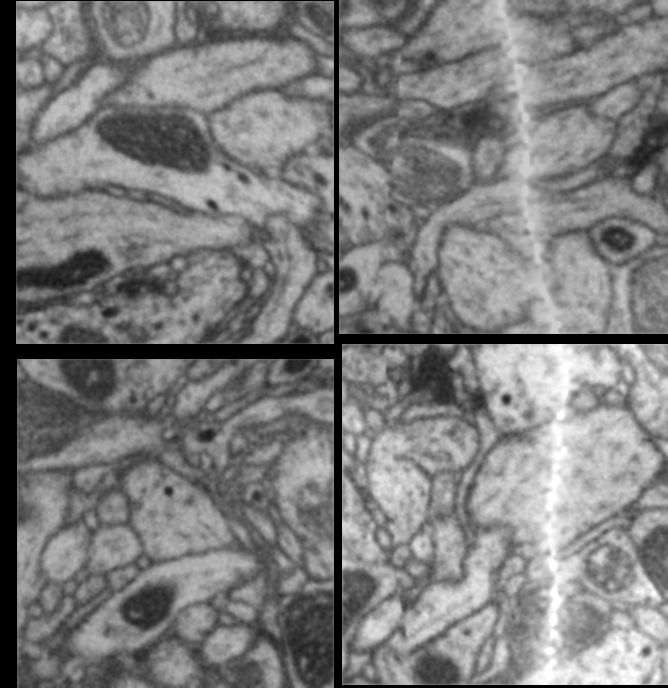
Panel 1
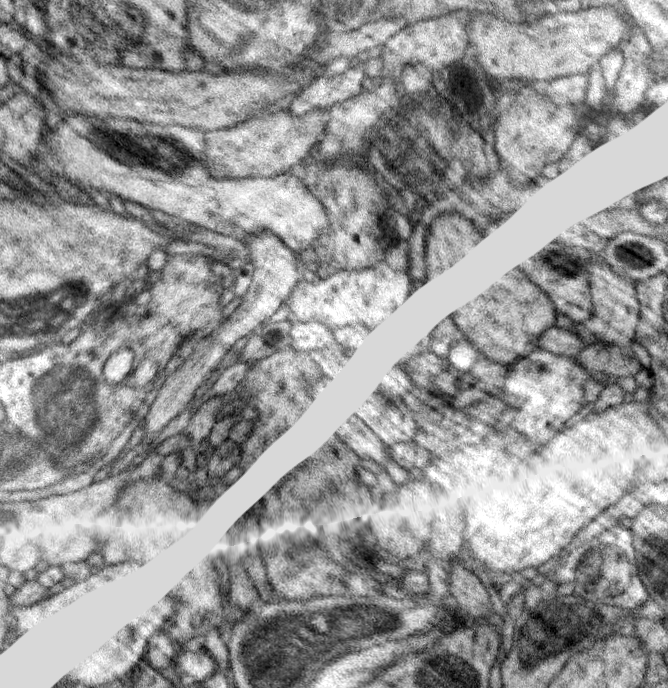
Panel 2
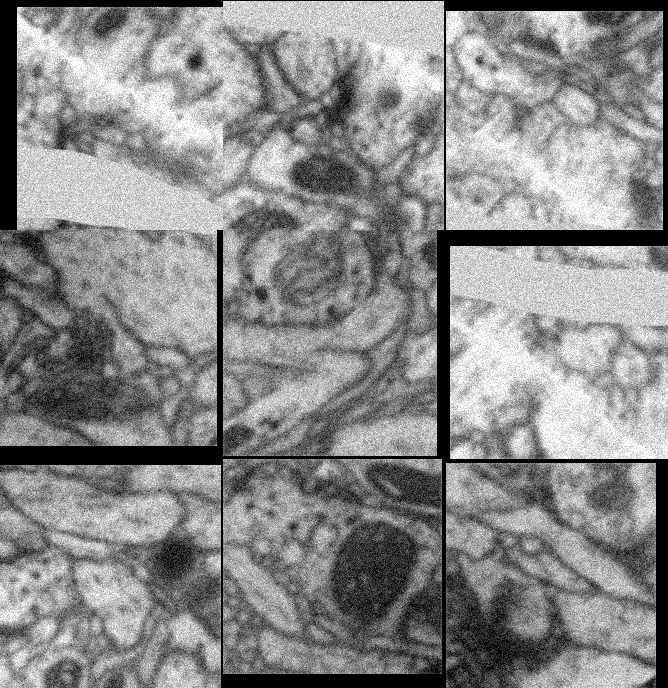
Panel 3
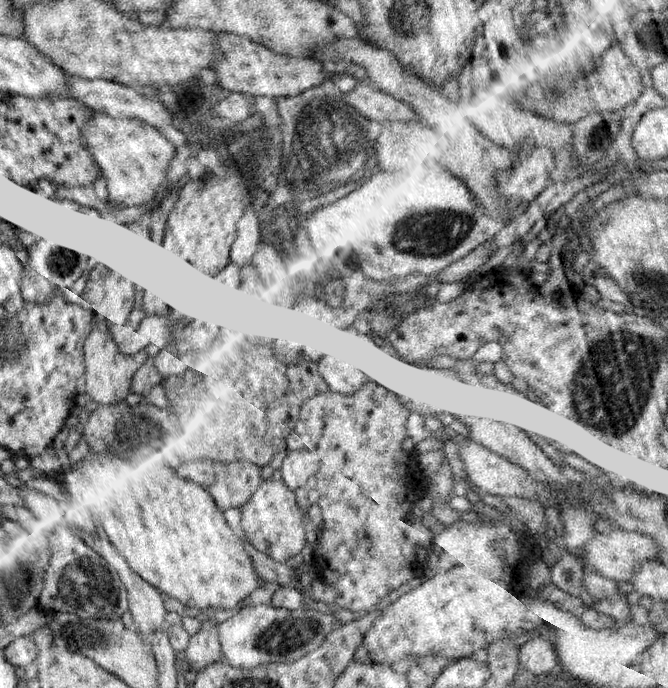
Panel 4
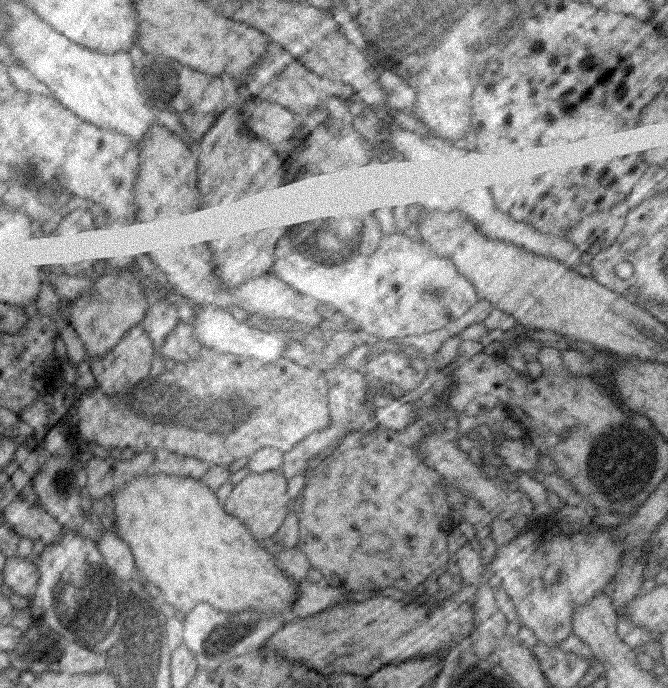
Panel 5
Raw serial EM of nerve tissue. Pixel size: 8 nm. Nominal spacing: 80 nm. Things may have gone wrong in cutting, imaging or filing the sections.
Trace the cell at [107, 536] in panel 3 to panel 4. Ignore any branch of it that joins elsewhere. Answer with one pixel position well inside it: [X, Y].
[77, 34]

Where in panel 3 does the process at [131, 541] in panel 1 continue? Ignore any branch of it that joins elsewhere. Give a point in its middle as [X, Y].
[591, 349]

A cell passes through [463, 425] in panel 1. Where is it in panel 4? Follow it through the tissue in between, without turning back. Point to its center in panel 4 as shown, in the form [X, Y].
[234, 485]

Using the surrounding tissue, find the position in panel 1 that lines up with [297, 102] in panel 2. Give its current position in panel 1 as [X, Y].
[280, 90]

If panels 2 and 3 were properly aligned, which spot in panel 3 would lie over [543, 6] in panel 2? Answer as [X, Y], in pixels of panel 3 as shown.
[68, 476]

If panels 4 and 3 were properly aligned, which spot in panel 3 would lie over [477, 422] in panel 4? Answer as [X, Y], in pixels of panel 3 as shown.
[264, 597]

